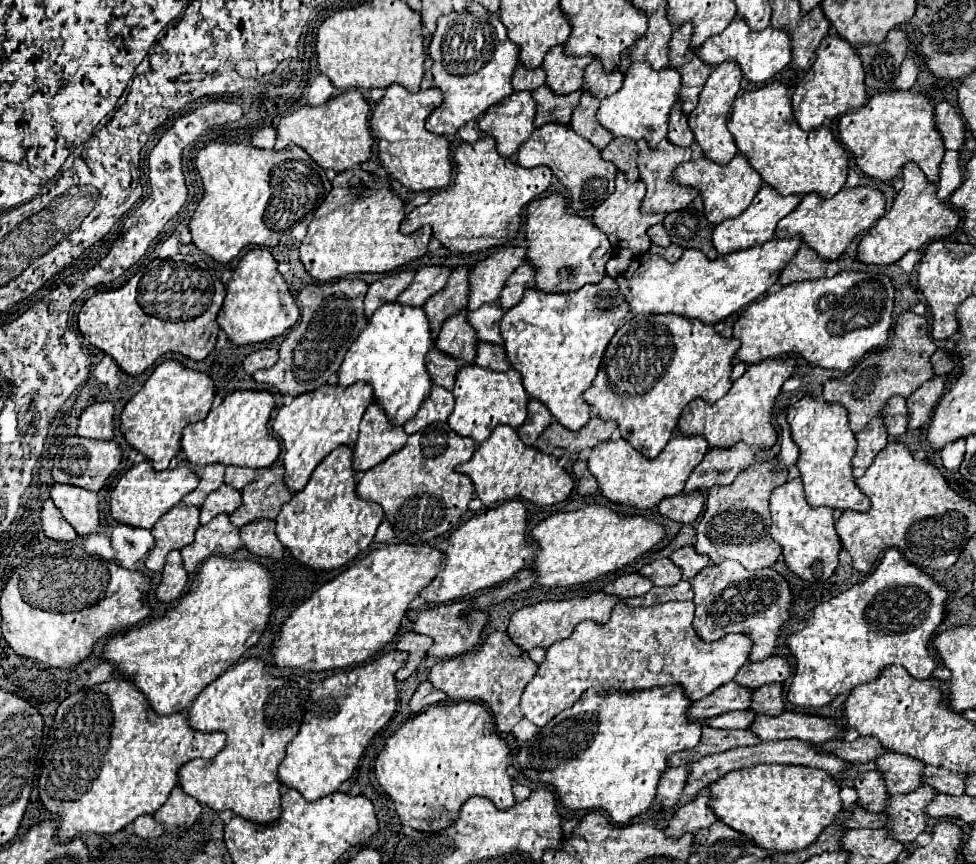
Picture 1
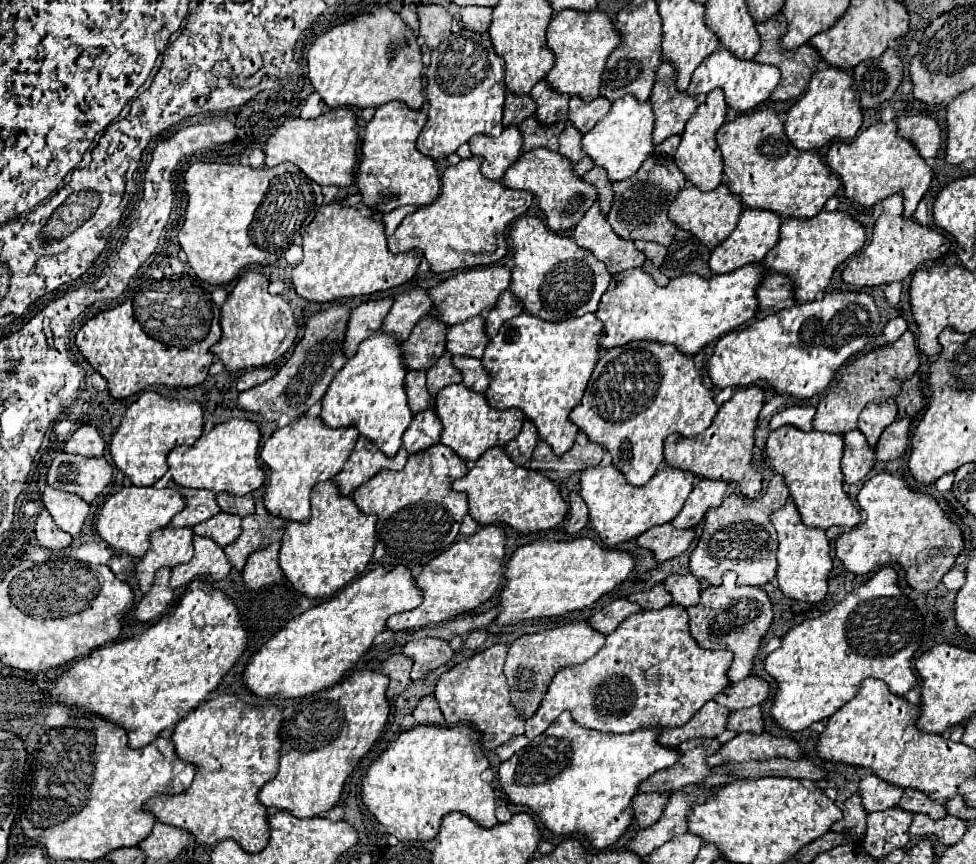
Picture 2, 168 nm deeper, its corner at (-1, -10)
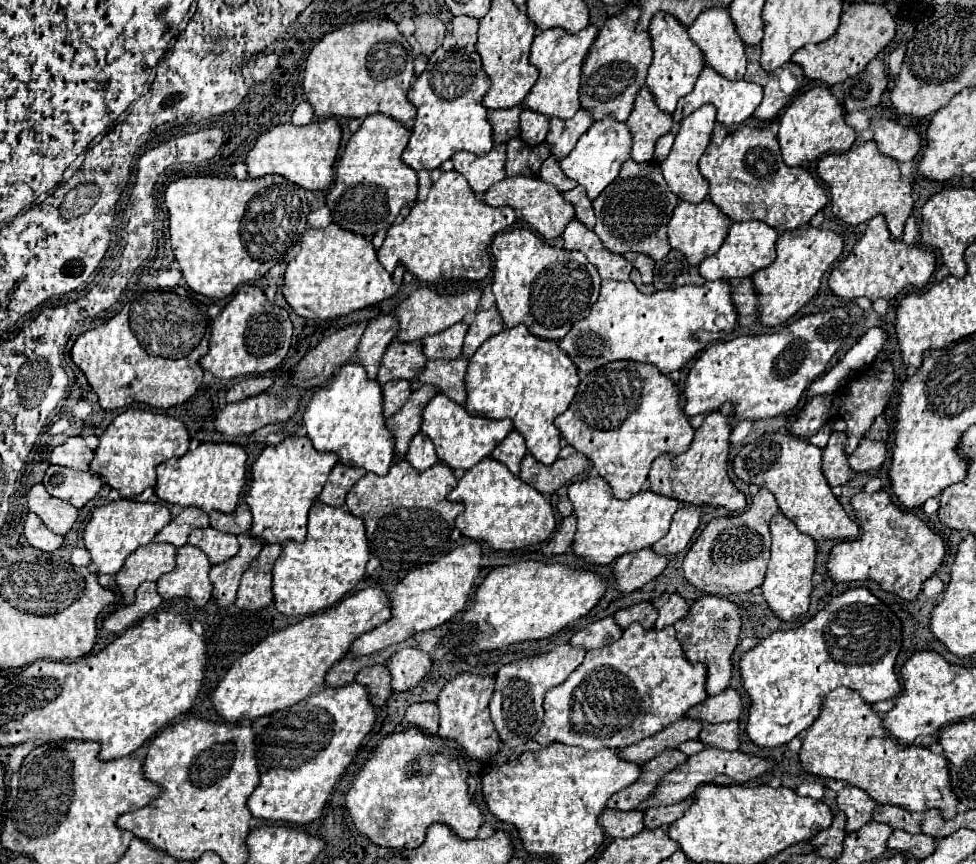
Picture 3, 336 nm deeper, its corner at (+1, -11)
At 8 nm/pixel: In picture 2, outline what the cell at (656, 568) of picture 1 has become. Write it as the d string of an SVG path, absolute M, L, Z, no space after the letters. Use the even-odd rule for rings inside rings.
M663 584L645 590L645 592L637 592L629 596L629 602L637 602L641 608L649 608L649 610L661 610L663 606L671 604L671 596L669 592L663 588Z

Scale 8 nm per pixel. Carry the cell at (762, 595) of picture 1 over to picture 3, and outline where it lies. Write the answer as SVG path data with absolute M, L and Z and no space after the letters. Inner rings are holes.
M703 595L691 605L687 617L675 623L677 639L683 645L683 651L689 661L701 661L707 665L707 693L715 695L729 687L731 681L731 657L739 643L741 633L741 609L729 599L717 595Z

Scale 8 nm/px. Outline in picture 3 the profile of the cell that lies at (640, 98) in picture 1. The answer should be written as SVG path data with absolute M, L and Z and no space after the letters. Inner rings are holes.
M611 113L601 121L593 123L587 133L583 133L575 145L575 149L561 161L561 169L567 177L575 179L587 189L589 199L595 199L621 171L623 163L631 157L631 129L625 121L617 121Z

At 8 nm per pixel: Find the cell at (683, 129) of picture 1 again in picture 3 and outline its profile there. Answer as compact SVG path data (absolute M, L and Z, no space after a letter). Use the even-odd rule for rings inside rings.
M667 133L657 141L657 147L655 147L655 161L657 163L667 159L667 155L671 151L671 145L673 145L673 139L675 139L675 133Z

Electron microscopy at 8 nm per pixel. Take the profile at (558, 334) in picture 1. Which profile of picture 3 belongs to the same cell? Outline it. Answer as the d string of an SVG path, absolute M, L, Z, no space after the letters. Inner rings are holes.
M517 325L489 337L469 359L465 409L471 415L487 419L509 417L515 429L523 433L529 453L543 465L551 465L557 461L561 451L561 431L553 421L557 415L567 411L577 385L577 367L559 347L559 341L541 339L525 325Z

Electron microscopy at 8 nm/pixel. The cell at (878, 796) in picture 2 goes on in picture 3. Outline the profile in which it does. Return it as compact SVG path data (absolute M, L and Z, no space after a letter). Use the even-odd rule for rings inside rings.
M847 785L841 793L837 793L837 805L847 815L847 831L855 831L873 819L873 811L879 805L867 791Z

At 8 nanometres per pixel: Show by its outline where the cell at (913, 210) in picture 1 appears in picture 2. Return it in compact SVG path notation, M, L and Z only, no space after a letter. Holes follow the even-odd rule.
M893 194L883 200L883 214L875 222L871 242L861 250L861 254L855 254L849 258L847 266L843 268L843 282L853 286L881 286L891 282L903 282L909 274L913 274L917 268L921 268L929 260L937 260L943 254L947 254L951 242L943 234L917 224L913 218L903 218L903 206L901 206L901 194Z

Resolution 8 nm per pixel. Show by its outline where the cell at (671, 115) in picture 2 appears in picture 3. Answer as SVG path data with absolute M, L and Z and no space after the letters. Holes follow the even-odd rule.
M641 87L635 101L635 111L627 119L627 125L631 127L633 133L631 159L641 163L641 161L651 161L657 139L669 133L675 121L673 121L673 113L661 111L655 105L653 93L647 87Z

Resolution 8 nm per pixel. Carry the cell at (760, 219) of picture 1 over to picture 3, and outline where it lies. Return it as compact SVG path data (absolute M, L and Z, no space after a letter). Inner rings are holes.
M751 219L751 221L743 221L743 223L733 223L721 249L715 255L703 259L699 265L699 271L707 281L749 277L755 271L759 271L761 267L767 267L775 261L775 243L777 243L777 231L763 221Z

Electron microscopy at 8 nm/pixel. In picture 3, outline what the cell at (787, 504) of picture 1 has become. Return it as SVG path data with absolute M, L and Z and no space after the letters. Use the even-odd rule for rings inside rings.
M777 513L771 519L771 537L773 537L771 559L769 559L765 583L761 585L763 597L769 603L769 607L775 611L777 617L781 617L785 621L793 621L799 615L805 615L809 611L811 591L813 591L811 577L815 573L817 543L809 535L799 533L795 523L781 513Z

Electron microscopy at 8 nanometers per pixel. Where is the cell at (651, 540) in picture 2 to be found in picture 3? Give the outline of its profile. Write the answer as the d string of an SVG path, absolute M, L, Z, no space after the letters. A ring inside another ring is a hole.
M651 547L621 555L613 563L613 571L617 577L619 589L623 593L629 593L629 591L643 587L647 581L657 577L667 567L669 561L671 561L669 555L659 555Z

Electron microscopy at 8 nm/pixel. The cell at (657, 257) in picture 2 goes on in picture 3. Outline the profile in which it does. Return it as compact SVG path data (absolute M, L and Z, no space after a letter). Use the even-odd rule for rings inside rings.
M629 251L625 253L625 259L633 263L635 269L641 271L641 277L643 277L643 283L651 283L653 281L653 267L655 267L655 261L643 253L635 253L635 251Z

